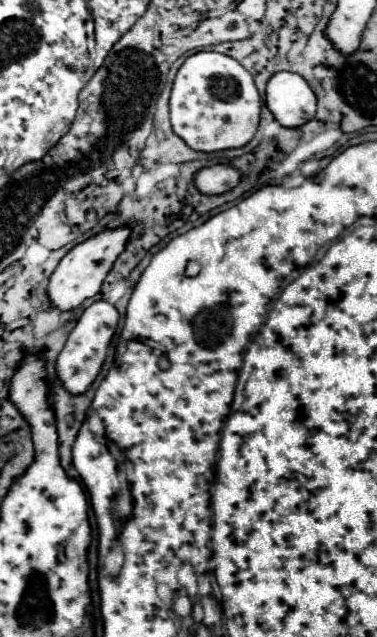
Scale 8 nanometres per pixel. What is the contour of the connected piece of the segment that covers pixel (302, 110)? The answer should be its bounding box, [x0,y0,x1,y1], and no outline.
[265,71,317,127]

